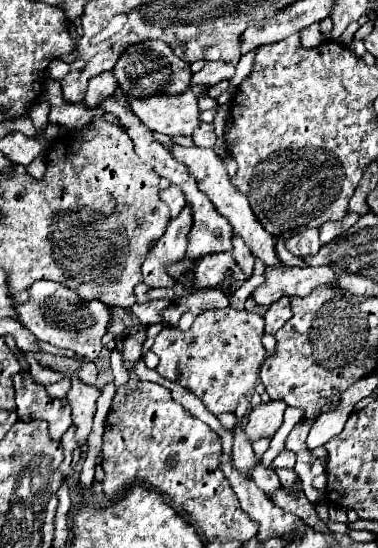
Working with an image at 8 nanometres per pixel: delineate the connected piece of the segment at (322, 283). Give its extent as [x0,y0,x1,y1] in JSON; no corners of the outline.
[253,267,335,305]

